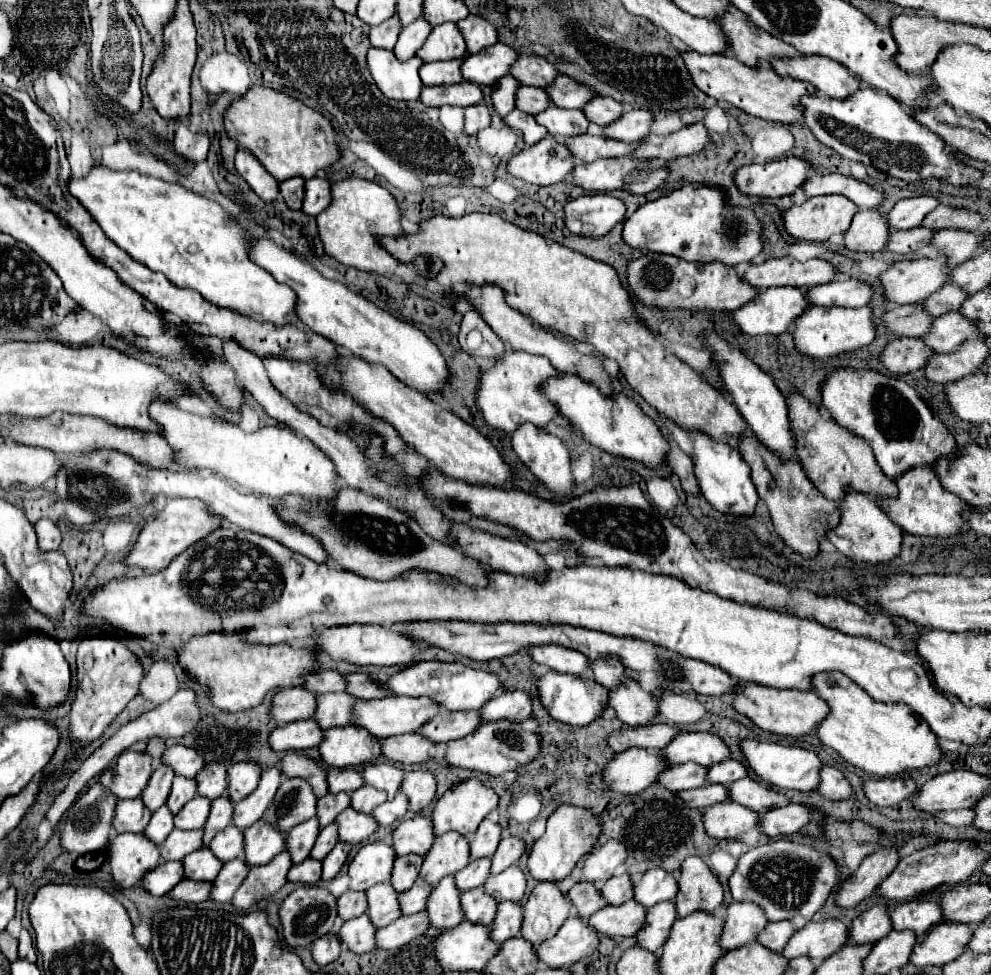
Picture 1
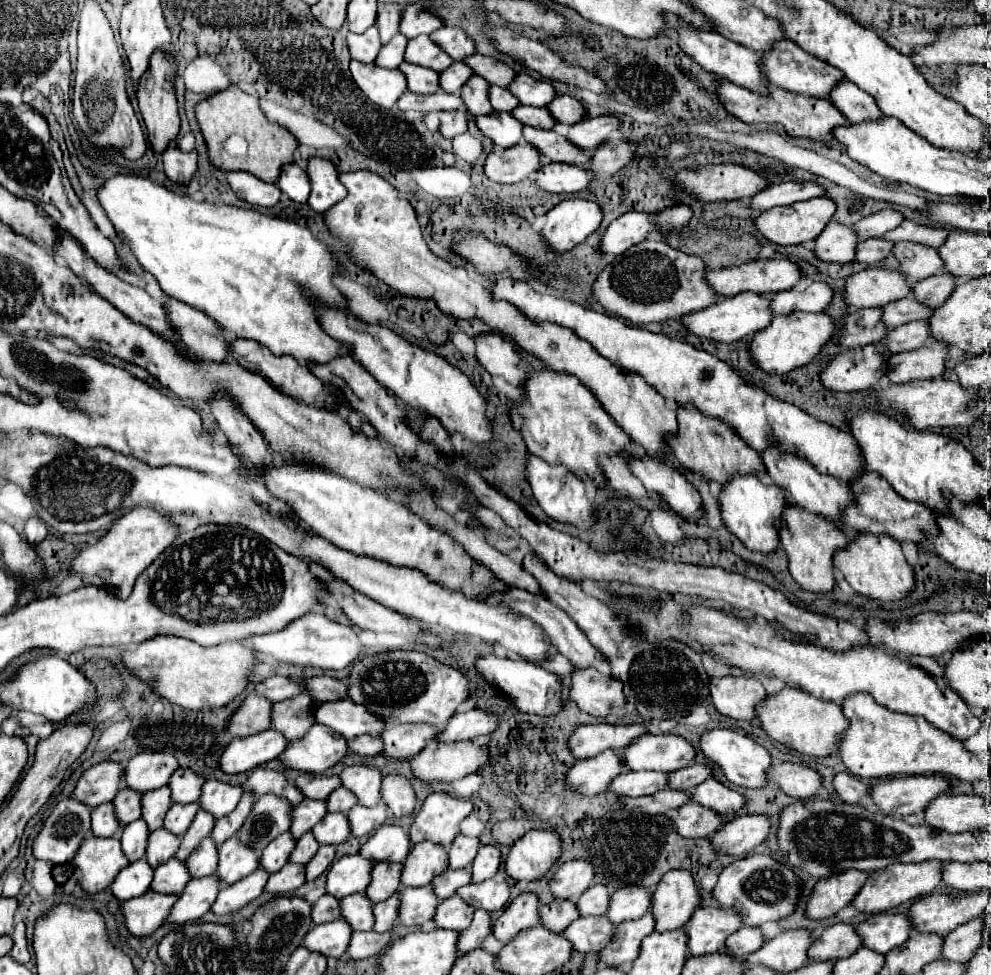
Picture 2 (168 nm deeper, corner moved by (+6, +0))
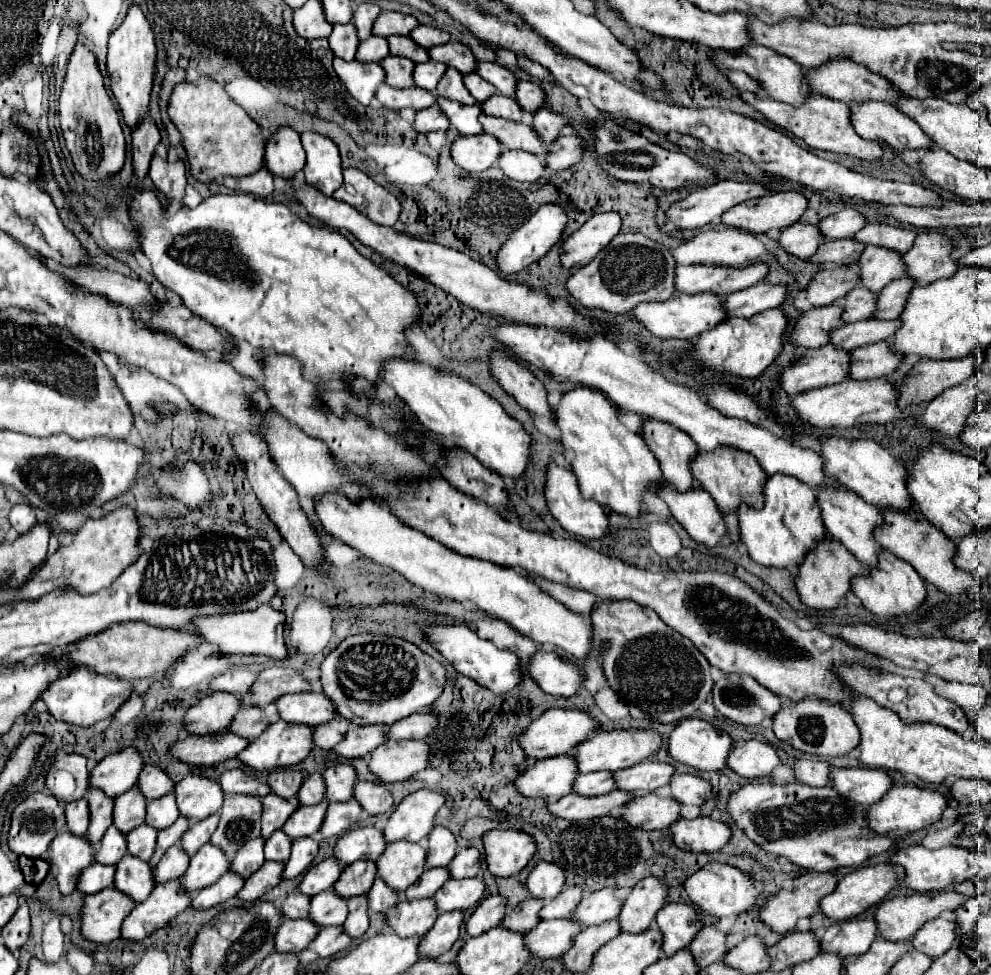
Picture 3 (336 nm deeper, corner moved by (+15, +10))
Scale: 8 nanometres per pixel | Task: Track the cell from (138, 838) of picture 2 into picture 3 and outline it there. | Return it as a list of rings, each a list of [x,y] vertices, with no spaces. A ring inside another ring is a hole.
[[[112,825],[102,837],[94,861],[104,865],[116,865],[124,855],[126,855],[126,835],[118,833],[116,827]]]

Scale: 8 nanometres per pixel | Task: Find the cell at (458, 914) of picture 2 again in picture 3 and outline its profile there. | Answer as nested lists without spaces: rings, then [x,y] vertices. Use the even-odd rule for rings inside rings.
[[[416,899],[416,901],[402,901],[388,913],[388,925],[400,937],[414,937],[426,935],[434,925],[438,913],[436,903],[432,899]]]

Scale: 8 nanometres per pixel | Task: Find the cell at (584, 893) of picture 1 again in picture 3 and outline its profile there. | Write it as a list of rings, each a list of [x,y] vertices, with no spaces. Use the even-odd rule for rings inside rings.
[[[526,899],[516,907],[508,909],[502,925],[512,931],[528,933],[528,929],[534,929],[540,923],[540,909],[542,909],[542,901]]]

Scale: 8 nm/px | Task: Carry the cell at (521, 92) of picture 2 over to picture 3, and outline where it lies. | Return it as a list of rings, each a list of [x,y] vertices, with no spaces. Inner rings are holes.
[[[480,61],[476,73],[482,75],[482,79],[486,79],[488,83],[492,83],[502,95],[514,97],[514,93],[516,93],[516,79],[518,77],[508,67],[502,67],[498,63]]]

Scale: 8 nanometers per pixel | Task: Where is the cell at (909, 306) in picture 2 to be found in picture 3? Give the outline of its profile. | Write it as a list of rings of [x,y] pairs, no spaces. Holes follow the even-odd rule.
[[[864,287],[852,289],[846,295],[846,299],[842,301],[842,305],[844,305],[842,319],[848,323],[872,319],[876,313],[876,297],[878,297],[878,293],[868,293]]]

